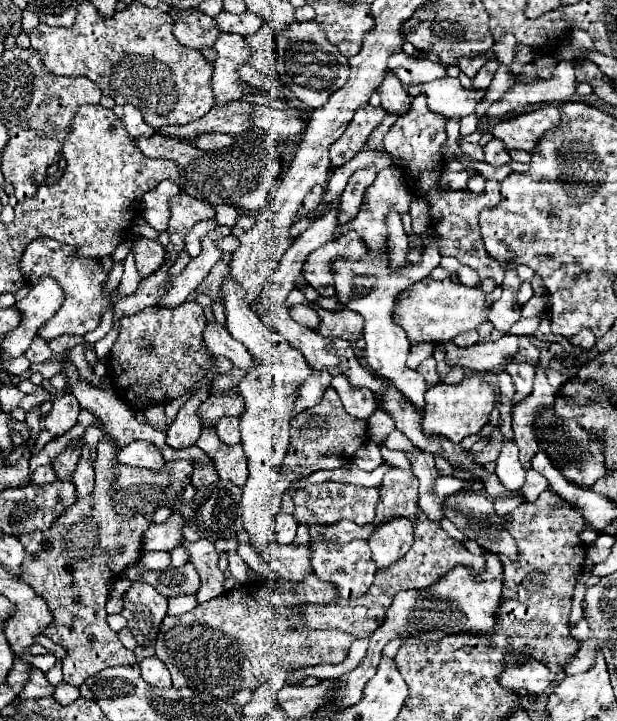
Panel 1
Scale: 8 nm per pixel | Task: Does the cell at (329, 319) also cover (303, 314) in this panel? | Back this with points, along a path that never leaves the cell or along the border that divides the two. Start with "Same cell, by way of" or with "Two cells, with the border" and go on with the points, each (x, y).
Two cells, with the border (309, 304), (318, 313), (318, 316), (320, 317), (320, 325), (318, 326), (317, 331)

